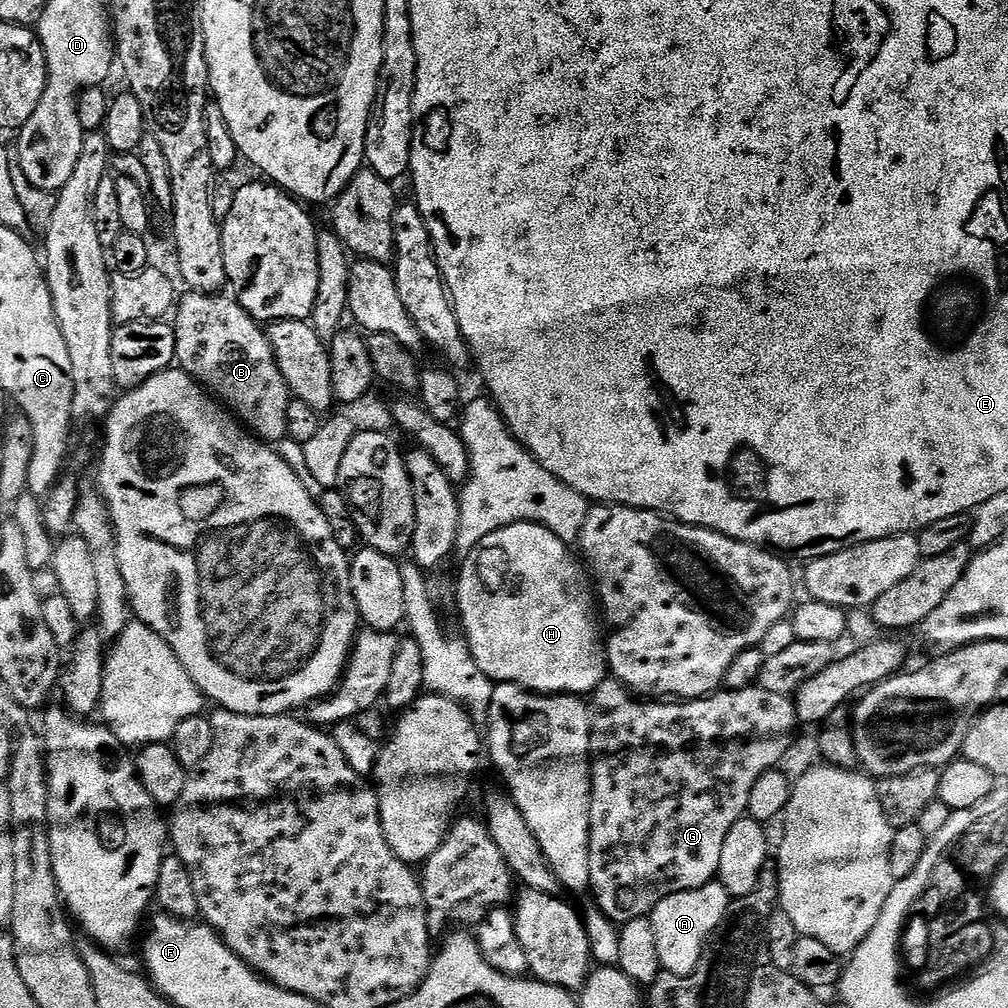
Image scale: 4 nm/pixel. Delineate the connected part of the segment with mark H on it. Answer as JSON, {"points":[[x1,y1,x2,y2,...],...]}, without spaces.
{"points":[[511,524,486,538,482,538,479,545,471,548,463,557,464,565,460,568,460,581,456,584,456,604,460,607,460,620,464,623,463,639,466,641,470,654,482,670,493,682,501,684,516,684,520,688,527,688,530,692,541,694,567,694,583,697,596,691,597,686,606,678,606,661,602,655,602,636,596,633,596,624,592,621,594,612,594,592,590,587,589,577,582,567,581,561,574,555,569,545,563,544,550,530,537,524]]}

